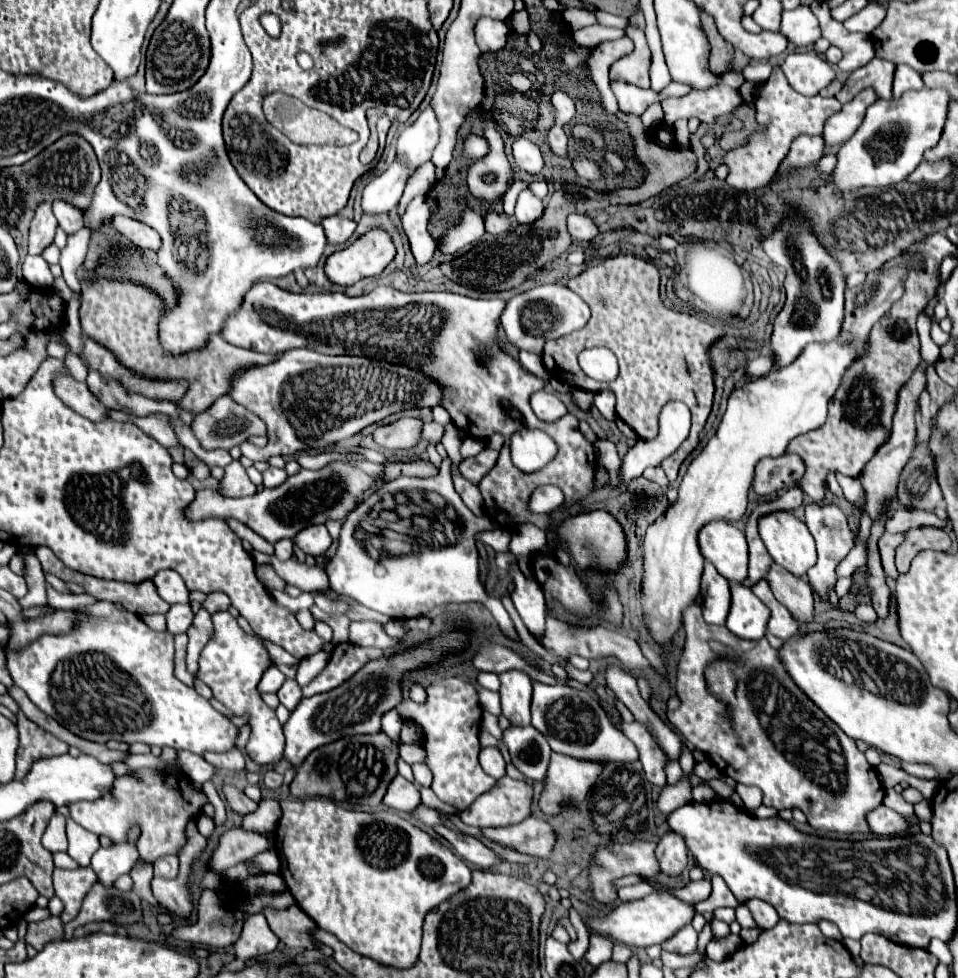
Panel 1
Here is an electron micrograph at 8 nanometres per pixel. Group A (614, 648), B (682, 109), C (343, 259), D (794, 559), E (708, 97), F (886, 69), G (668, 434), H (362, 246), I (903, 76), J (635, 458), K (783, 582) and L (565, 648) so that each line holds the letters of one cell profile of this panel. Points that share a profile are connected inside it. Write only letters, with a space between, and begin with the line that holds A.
A L
B E
C H
D
F
G J
I
K

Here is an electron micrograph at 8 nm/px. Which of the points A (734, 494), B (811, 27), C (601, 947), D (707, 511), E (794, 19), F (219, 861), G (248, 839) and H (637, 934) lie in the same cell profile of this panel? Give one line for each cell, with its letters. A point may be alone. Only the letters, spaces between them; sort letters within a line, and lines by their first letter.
A D
B E
C
F G
H

